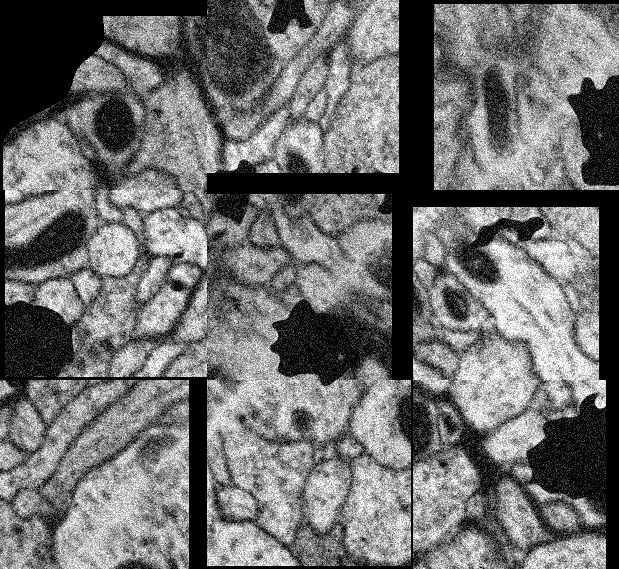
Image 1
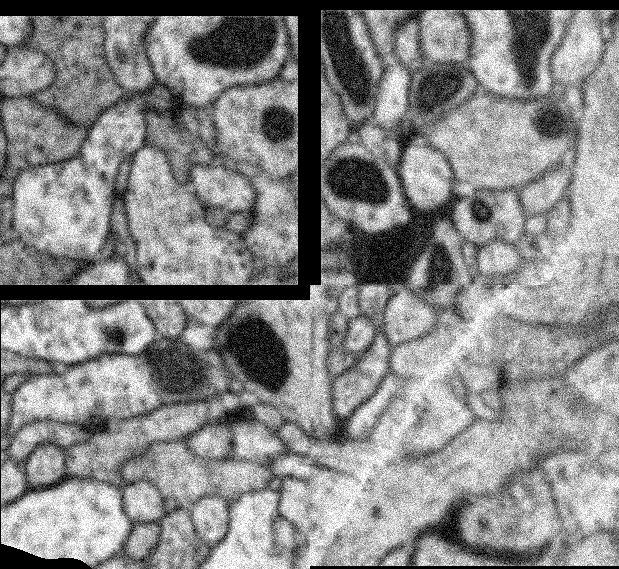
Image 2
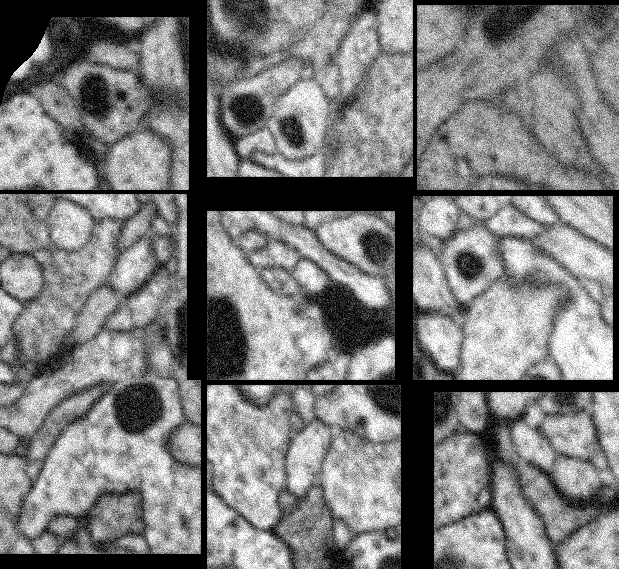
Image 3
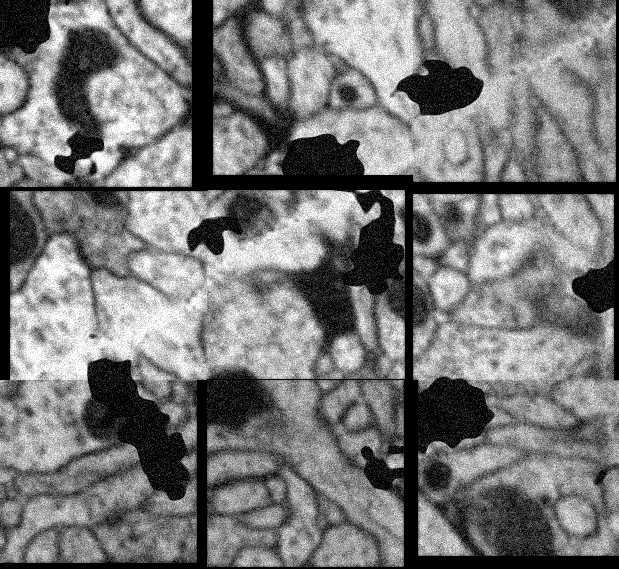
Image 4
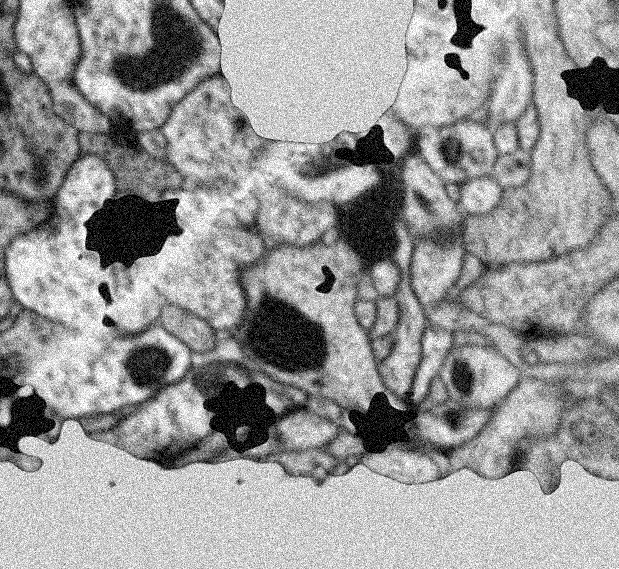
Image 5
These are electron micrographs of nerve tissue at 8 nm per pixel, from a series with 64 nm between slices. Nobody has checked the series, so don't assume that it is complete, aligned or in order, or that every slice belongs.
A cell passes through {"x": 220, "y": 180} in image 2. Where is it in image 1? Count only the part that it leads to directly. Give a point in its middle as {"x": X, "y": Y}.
{"x": 327, "y": 485}

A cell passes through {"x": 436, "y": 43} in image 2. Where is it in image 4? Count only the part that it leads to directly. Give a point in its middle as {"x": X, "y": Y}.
{"x": 309, "y": 70}

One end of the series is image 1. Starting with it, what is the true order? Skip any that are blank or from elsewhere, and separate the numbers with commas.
1, 4, 3, 5, 2

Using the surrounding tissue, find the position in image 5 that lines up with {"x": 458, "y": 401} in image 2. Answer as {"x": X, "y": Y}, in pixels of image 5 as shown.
{"x": 497, "y": 363}

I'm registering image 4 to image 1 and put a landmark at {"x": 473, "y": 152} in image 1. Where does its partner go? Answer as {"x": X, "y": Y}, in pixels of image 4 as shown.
{"x": 510, "y": 316}

